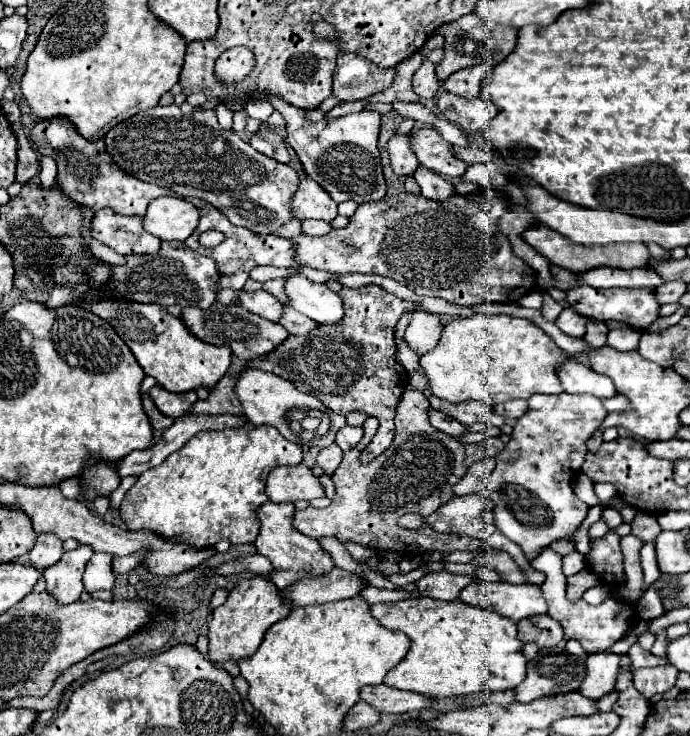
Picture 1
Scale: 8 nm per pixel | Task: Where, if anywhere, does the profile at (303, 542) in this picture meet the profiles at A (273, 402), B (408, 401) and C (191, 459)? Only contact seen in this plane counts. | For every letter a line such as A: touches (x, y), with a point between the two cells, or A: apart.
A: apart
B: touches (299, 530)
C: touches (258, 520)

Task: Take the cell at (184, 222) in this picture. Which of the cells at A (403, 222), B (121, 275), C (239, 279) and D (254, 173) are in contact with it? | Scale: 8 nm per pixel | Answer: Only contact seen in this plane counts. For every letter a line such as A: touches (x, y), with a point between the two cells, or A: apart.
A: touches (193, 204)
B: touches (172, 240)
C: apart
D: touches (179, 196)

